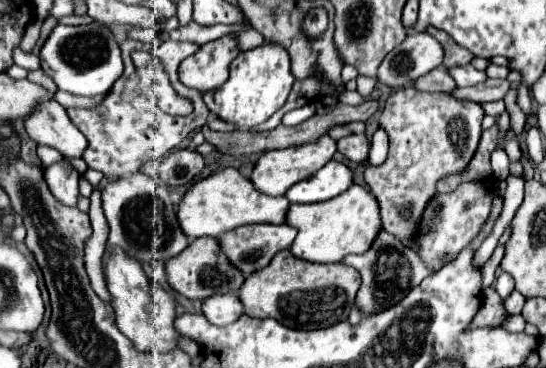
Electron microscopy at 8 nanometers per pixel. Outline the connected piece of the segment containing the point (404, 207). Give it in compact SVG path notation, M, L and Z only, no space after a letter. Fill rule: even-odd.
M398 89L390 95L390 99L384 105L384 111L380 115L380 127L388 133L390 139L390 151L388 159L382 167L370 167L366 169L366 183L370 191L376 195L380 203L380 215L382 215L382 227L390 235L396 235L404 245L412 245L412 231L416 231L416 223L420 223L420 215L424 215L424 207L428 207L428 199L436 195L436 183L442 177L460 173L468 167L472 161L472 155L476 153L476 147L480 143L480 123L482 123L484 111L478 103L472 105L406 105L406 89Z

